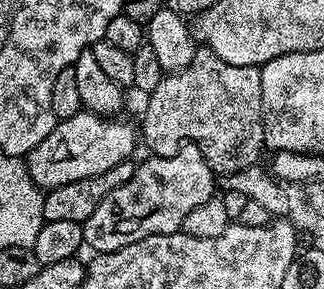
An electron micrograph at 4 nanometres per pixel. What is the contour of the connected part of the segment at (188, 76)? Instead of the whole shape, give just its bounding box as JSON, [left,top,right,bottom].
[140,50,264,176]

